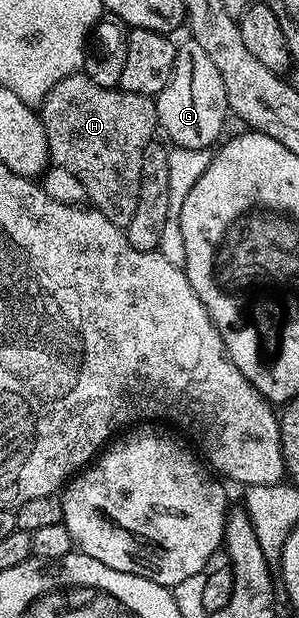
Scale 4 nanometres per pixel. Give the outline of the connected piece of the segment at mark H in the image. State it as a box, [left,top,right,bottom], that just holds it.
[40,71,160,227]

